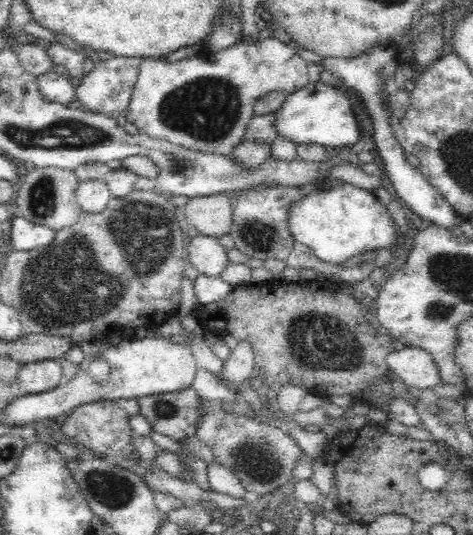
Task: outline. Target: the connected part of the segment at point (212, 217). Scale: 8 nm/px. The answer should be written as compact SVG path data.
M227 193L189 198L184 211L187 222L202 235L218 238L229 234L233 201L233 195Z

